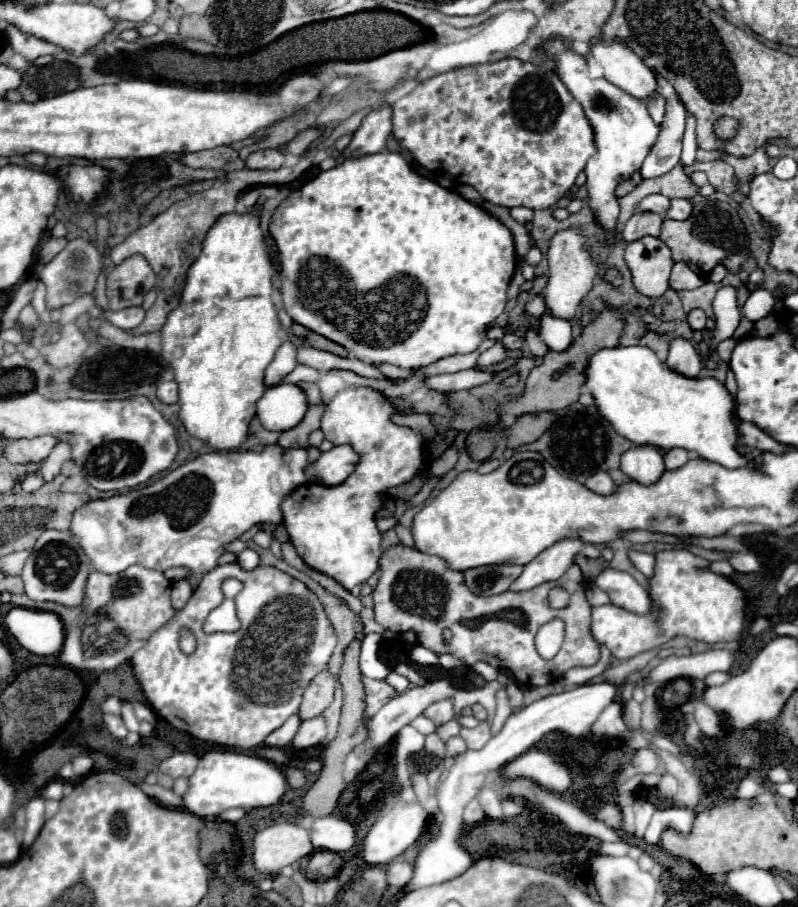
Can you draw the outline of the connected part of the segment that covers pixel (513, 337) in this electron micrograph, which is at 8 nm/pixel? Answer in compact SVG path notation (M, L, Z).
M515 331L507 333L501 341L503 341L503 345L507 349L521 349L521 347L525 347L525 335L517 335Z

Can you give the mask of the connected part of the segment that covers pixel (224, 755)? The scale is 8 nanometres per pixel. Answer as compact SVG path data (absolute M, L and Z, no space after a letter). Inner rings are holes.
M209 749L201 755L197 771L189 777L189 791L183 801L189 813L201 819L211 819L231 807L241 807L245 811L251 811L253 807L275 807L283 799L285 787L285 773L275 763L253 753Z

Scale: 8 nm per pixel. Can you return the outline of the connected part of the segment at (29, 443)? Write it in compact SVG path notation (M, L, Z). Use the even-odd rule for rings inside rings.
M35 437L35 439L19 439L7 445L5 457L11 463L39 463L49 457L53 447L57 445L55 437Z

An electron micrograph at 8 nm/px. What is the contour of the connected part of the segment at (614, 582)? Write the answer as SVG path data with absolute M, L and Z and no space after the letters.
M605 569L603 573L597 575L595 585L611 597L611 603L637 615L651 613L649 593L629 573Z

